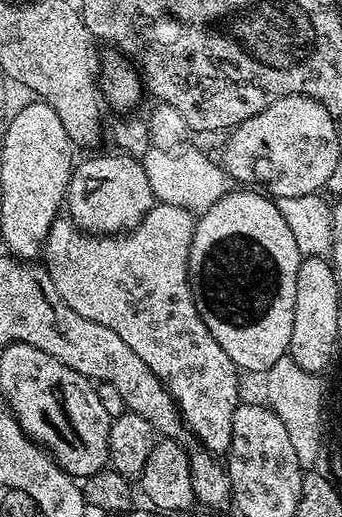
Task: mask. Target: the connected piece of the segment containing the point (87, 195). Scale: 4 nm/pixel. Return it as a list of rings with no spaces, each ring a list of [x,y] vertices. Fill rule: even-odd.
[[[113,152],[104,154],[100,158],[90,158],[87,162],[79,161],[70,171],[70,183],[66,186],[64,199],[65,209],[71,222],[80,230],[88,234],[99,236],[117,236],[134,229],[143,216],[155,205],[156,199],[149,187],[148,178],[145,175],[141,161],[137,157],[126,152]]]

